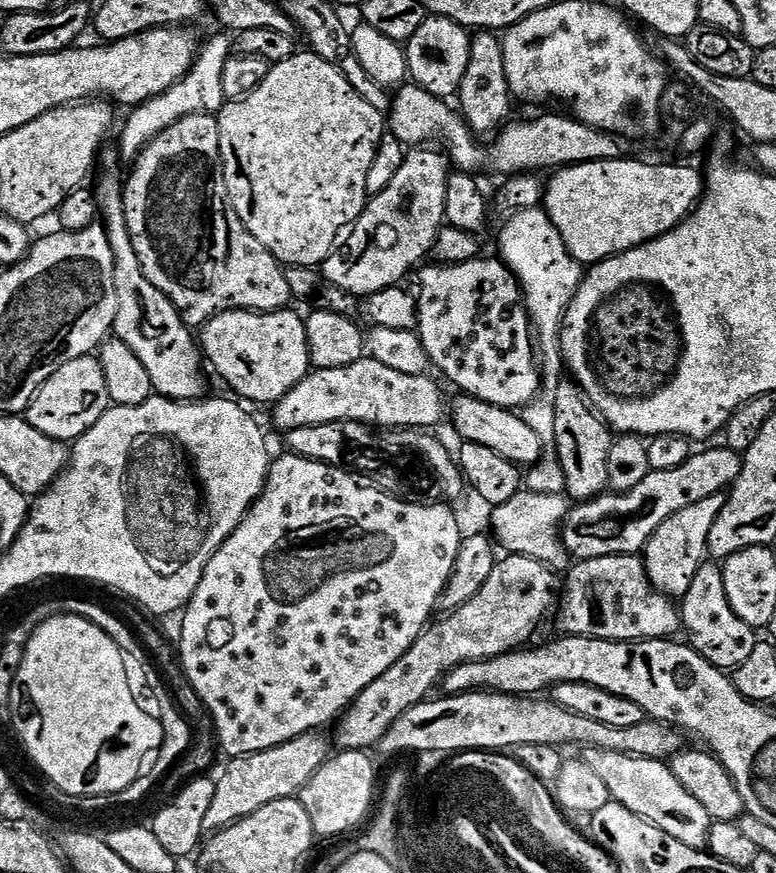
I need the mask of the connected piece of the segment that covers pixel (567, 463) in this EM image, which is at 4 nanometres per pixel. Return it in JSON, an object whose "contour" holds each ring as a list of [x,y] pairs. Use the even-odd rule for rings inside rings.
{"contour":[[[571,378],[561,379],[558,386],[558,398],[554,398],[554,434],[557,460],[566,474],[564,492],[573,501],[595,500],[609,491],[608,475],[610,474],[610,446],[613,433],[603,416],[588,403],[579,384]]]}

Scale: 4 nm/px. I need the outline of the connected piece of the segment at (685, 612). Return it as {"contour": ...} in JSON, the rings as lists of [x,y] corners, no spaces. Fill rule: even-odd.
{"contour":[[[706,562],[698,574],[694,574],[694,582],[690,582],[690,590],[686,590],[679,609],[683,631],[688,631],[690,647],[715,668],[734,670],[750,658],[758,636],[750,625],[734,614],[730,600],[726,598],[724,574],[719,563]]]}

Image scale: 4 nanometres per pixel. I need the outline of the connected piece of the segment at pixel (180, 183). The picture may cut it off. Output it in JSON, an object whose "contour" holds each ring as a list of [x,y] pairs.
{"contour":[[[191,112],[188,116],[183,116],[164,132],[156,135],[142,149],[131,168],[132,173],[129,174],[128,180],[126,176],[124,184],[124,209],[126,210],[126,226],[134,246],[134,254],[137,255],[146,278],[150,278],[150,282],[154,282],[154,286],[170,300],[189,328],[199,329],[207,320],[223,312],[278,312],[289,307],[292,295],[290,294],[290,284],[286,282],[284,268],[280,261],[274,258],[274,254],[270,250],[266,250],[266,246],[262,246],[262,242],[258,242],[258,238],[254,238],[254,234],[250,234],[246,230],[246,226],[240,221],[230,202],[230,194],[226,190],[226,182],[224,181],[224,167],[220,164],[220,121],[215,115],[207,112]]]}

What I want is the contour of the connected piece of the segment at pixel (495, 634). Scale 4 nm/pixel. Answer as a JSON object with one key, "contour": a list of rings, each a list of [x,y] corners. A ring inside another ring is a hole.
{"contour":[[[508,554],[497,559],[494,570],[490,570],[490,578],[486,578],[482,590],[478,590],[478,594],[474,594],[470,602],[466,602],[460,608],[451,609],[445,620],[438,621],[437,619],[431,626],[426,627],[410,651],[402,654],[402,658],[398,658],[398,662],[390,666],[390,670],[386,670],[382,678],[370,682],[370,686],[366,686],[364,692],[356,695],[355,700],[348,705],[343,715],[335,721],[336,729],[330,732],[331,743],[337,749],[346,752],[375,749],[386,734],[386,730],[390,730],[390,726],[398,722],[398,718],[402,718],[406,710],[429,699],[431,692],[428,691],[435,684],[437,687],[443,681],[444,673],[449,672],[451,668],[456,668],[459,664],[489,660],[502,655],[503,652],[510,652],[527,645],[529,643],[527,640],[535,634],[536,627],[543,622],[544,615],[551,608],[553,611],[557,607],[558,580],[556,584],[556,579],[558,579],[556,572],[534,558]]]}

